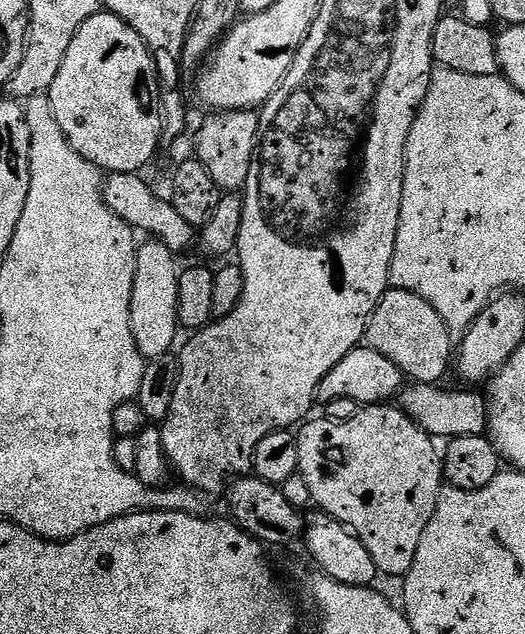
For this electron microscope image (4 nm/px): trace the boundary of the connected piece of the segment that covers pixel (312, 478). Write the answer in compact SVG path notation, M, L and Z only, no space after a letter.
M386 402L359 407L356 418L348 418L347 420L319 418L319 420L313 420L303 423L297 433L298 449L300 450L298 470L304 478L304 482L308 482L308 490L312 490L313 503L318 504L317 507L326 515L336 518L345 528L349 528L354 535L360 538L360 542L364 542L364 546L368 546L368 554L372 554L372 562L376 562L378 571L383 577L405 577L406 571L412 566L412 558L416 558L416 546L420 546L420 534L424 534L424 530L428 530L428 522L432 522L432 514L436 514L436 502L444 487L443 457L440 455L440 448L434 445L437 444L435 437L429 436L424 429L416 426L416 422L412 422L412 418L408 418L401 407L391 406Z

